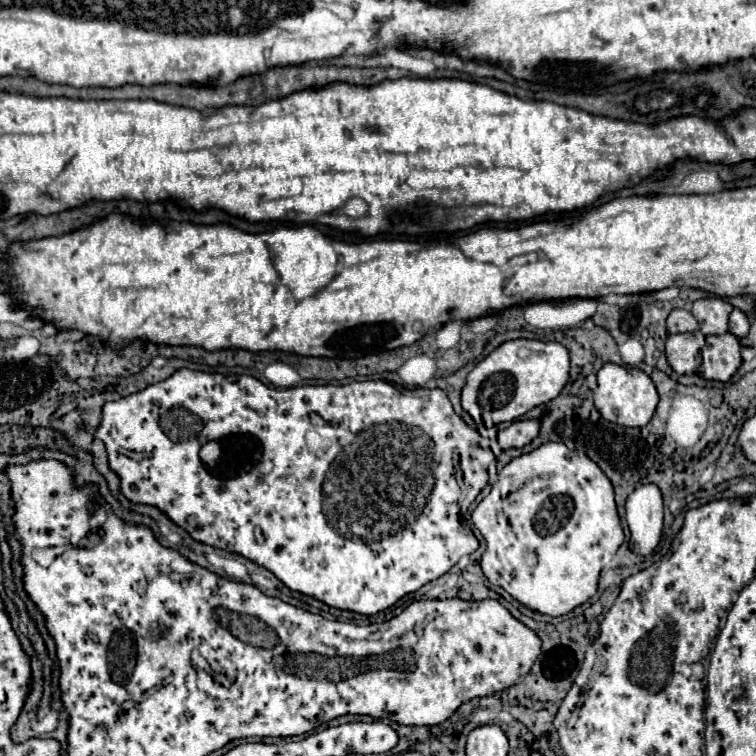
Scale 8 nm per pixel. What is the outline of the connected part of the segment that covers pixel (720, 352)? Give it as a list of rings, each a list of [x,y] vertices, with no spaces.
[[[726,332],[720,336],[706,336],[698,372],[708,380],[728,382],[738,370],[740,362],[740,340],[734,334]]]

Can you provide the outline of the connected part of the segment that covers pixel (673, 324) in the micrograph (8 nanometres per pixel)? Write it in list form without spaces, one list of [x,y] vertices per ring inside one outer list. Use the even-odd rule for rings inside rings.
[[[676,308],[670,312],[668,316],[668,334],[682,334],[682,332],[694,332],[698,330],[696,318],[684,310],[684,308]]]

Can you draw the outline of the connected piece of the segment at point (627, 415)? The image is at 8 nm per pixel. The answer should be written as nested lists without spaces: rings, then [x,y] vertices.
[[[604,364],[598,372],[598,386],[594,390],[594,406],[598,412],[620,426],[646,426],[656,410],[658,392],[652,378],[640,368],[626,368],[618,364]]]

